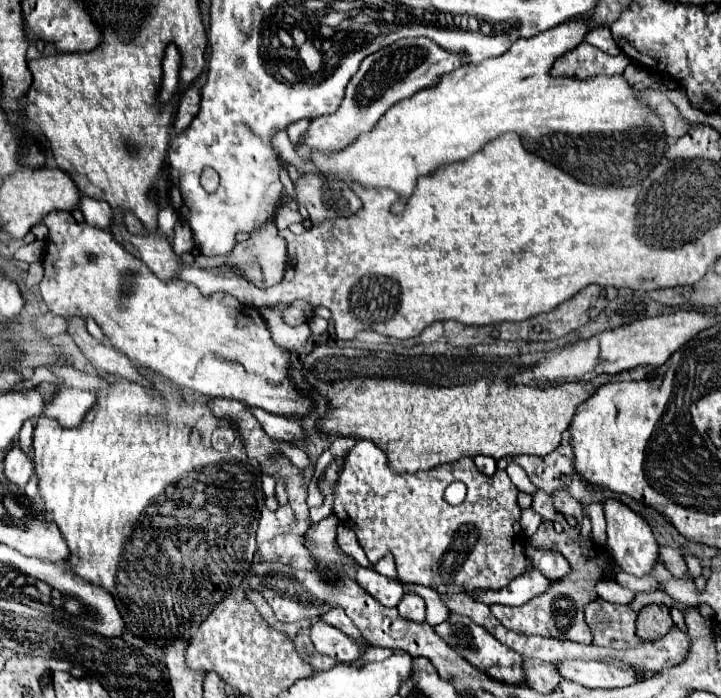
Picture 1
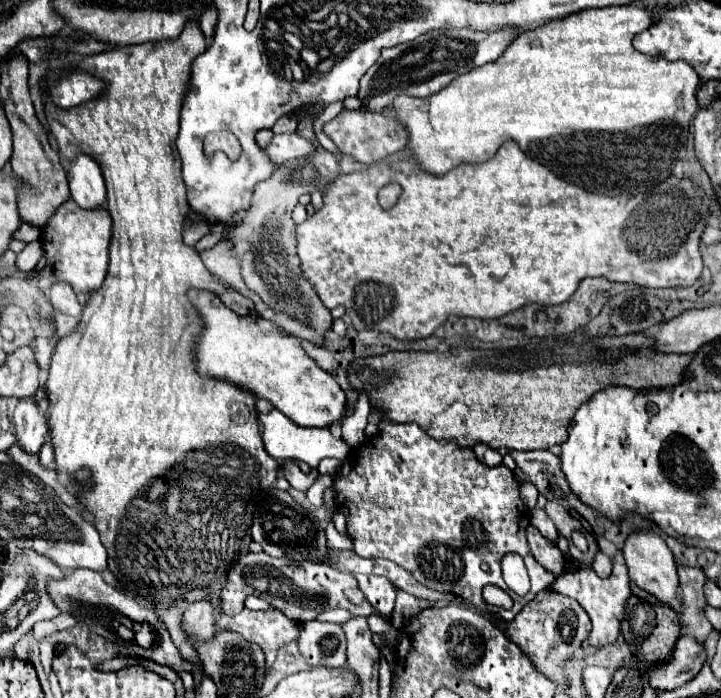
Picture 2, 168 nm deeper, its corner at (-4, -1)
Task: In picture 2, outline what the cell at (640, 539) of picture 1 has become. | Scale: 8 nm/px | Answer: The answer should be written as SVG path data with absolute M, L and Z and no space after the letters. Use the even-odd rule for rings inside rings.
M636 530L624 540L622 552L624 552L630 580L638 588L654 594L660 602L666 602L674 610L680 610L682 600L680 600L680 586L678 586L678 576L676 576L676 560L672 556L670 548L666 546L666 542L652 530Z

